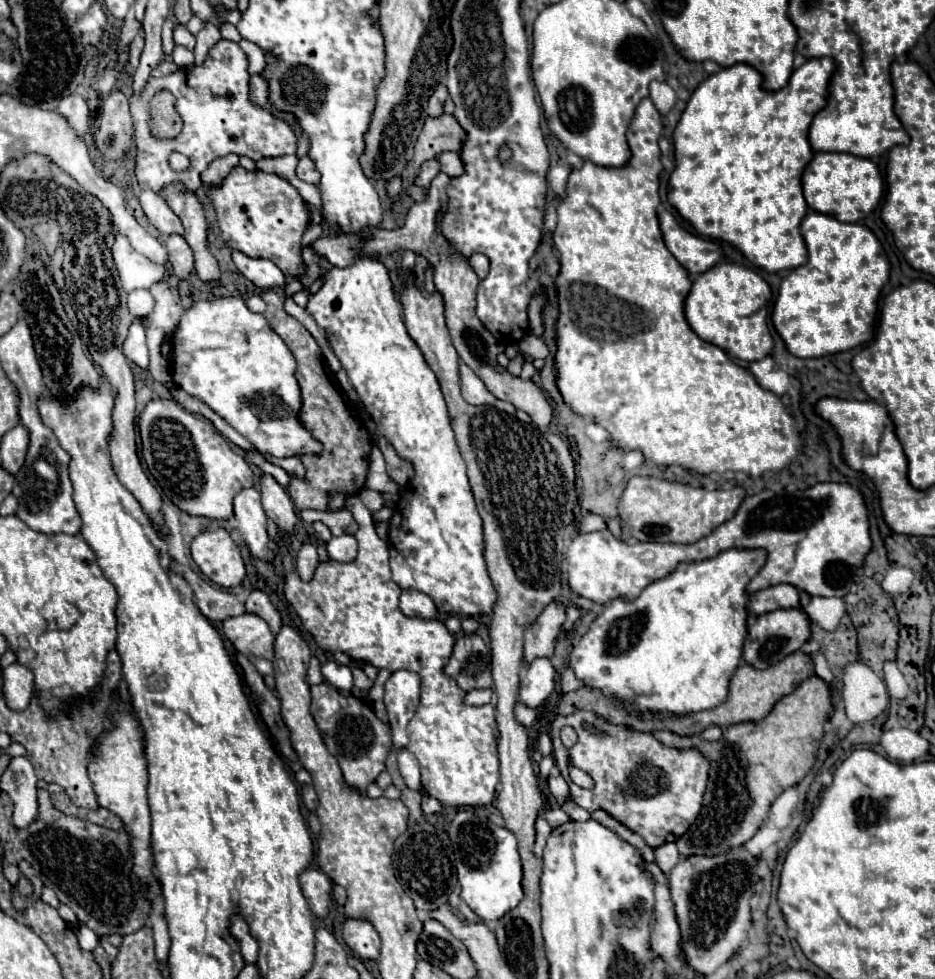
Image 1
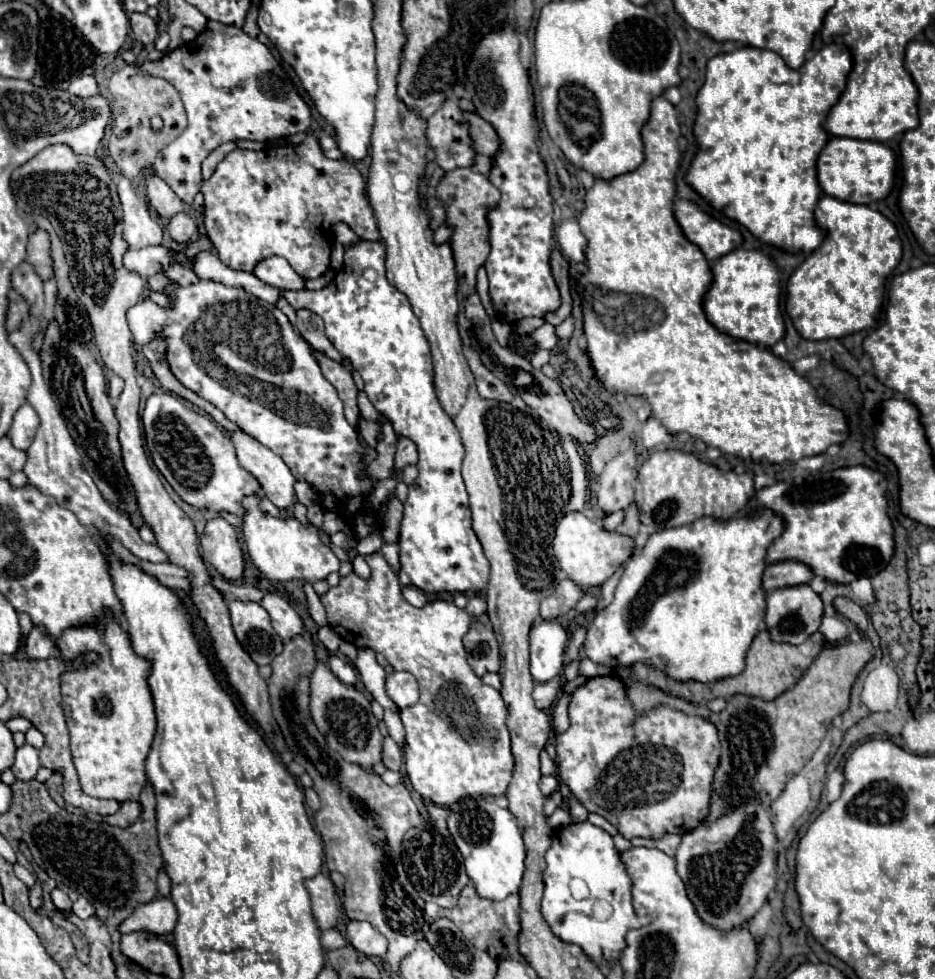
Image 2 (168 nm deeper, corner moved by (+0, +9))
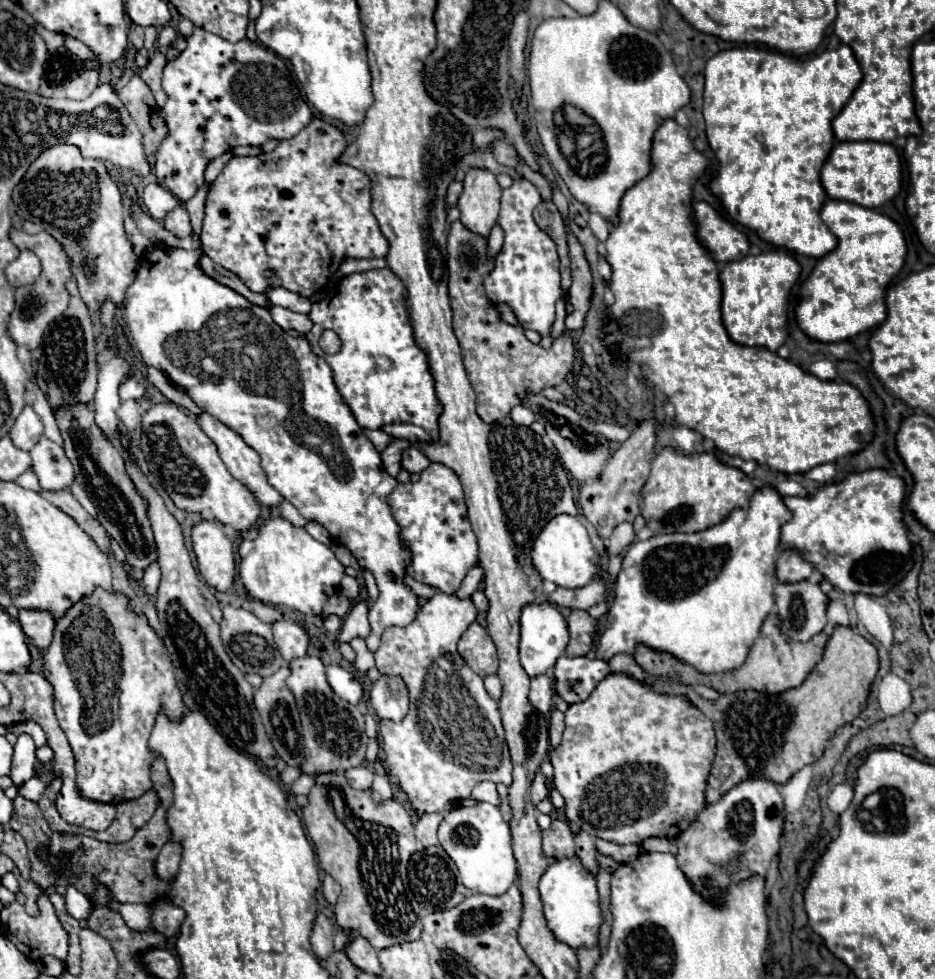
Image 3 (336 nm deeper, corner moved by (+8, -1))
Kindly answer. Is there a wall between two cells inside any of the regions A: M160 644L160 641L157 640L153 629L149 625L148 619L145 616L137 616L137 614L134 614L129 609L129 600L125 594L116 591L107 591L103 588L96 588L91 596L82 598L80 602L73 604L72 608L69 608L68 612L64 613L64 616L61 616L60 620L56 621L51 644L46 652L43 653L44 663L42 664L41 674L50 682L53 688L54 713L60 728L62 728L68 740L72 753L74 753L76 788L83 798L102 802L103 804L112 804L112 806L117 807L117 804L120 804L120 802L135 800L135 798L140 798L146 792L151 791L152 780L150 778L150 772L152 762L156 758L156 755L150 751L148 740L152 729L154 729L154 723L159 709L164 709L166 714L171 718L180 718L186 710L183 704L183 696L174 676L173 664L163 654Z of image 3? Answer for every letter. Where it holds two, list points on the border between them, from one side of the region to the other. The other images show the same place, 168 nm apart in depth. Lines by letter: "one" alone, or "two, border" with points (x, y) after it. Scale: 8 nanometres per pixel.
A: one

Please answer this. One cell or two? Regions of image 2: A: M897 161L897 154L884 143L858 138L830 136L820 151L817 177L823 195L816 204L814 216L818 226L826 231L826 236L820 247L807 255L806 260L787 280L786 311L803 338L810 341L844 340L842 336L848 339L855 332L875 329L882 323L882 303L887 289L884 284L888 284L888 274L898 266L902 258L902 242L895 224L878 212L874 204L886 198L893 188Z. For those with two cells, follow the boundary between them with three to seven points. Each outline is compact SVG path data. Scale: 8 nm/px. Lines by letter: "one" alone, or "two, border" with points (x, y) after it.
A: two, border (823, 195), (831, 194), (844, 201), (864, 202), (873, 206)

